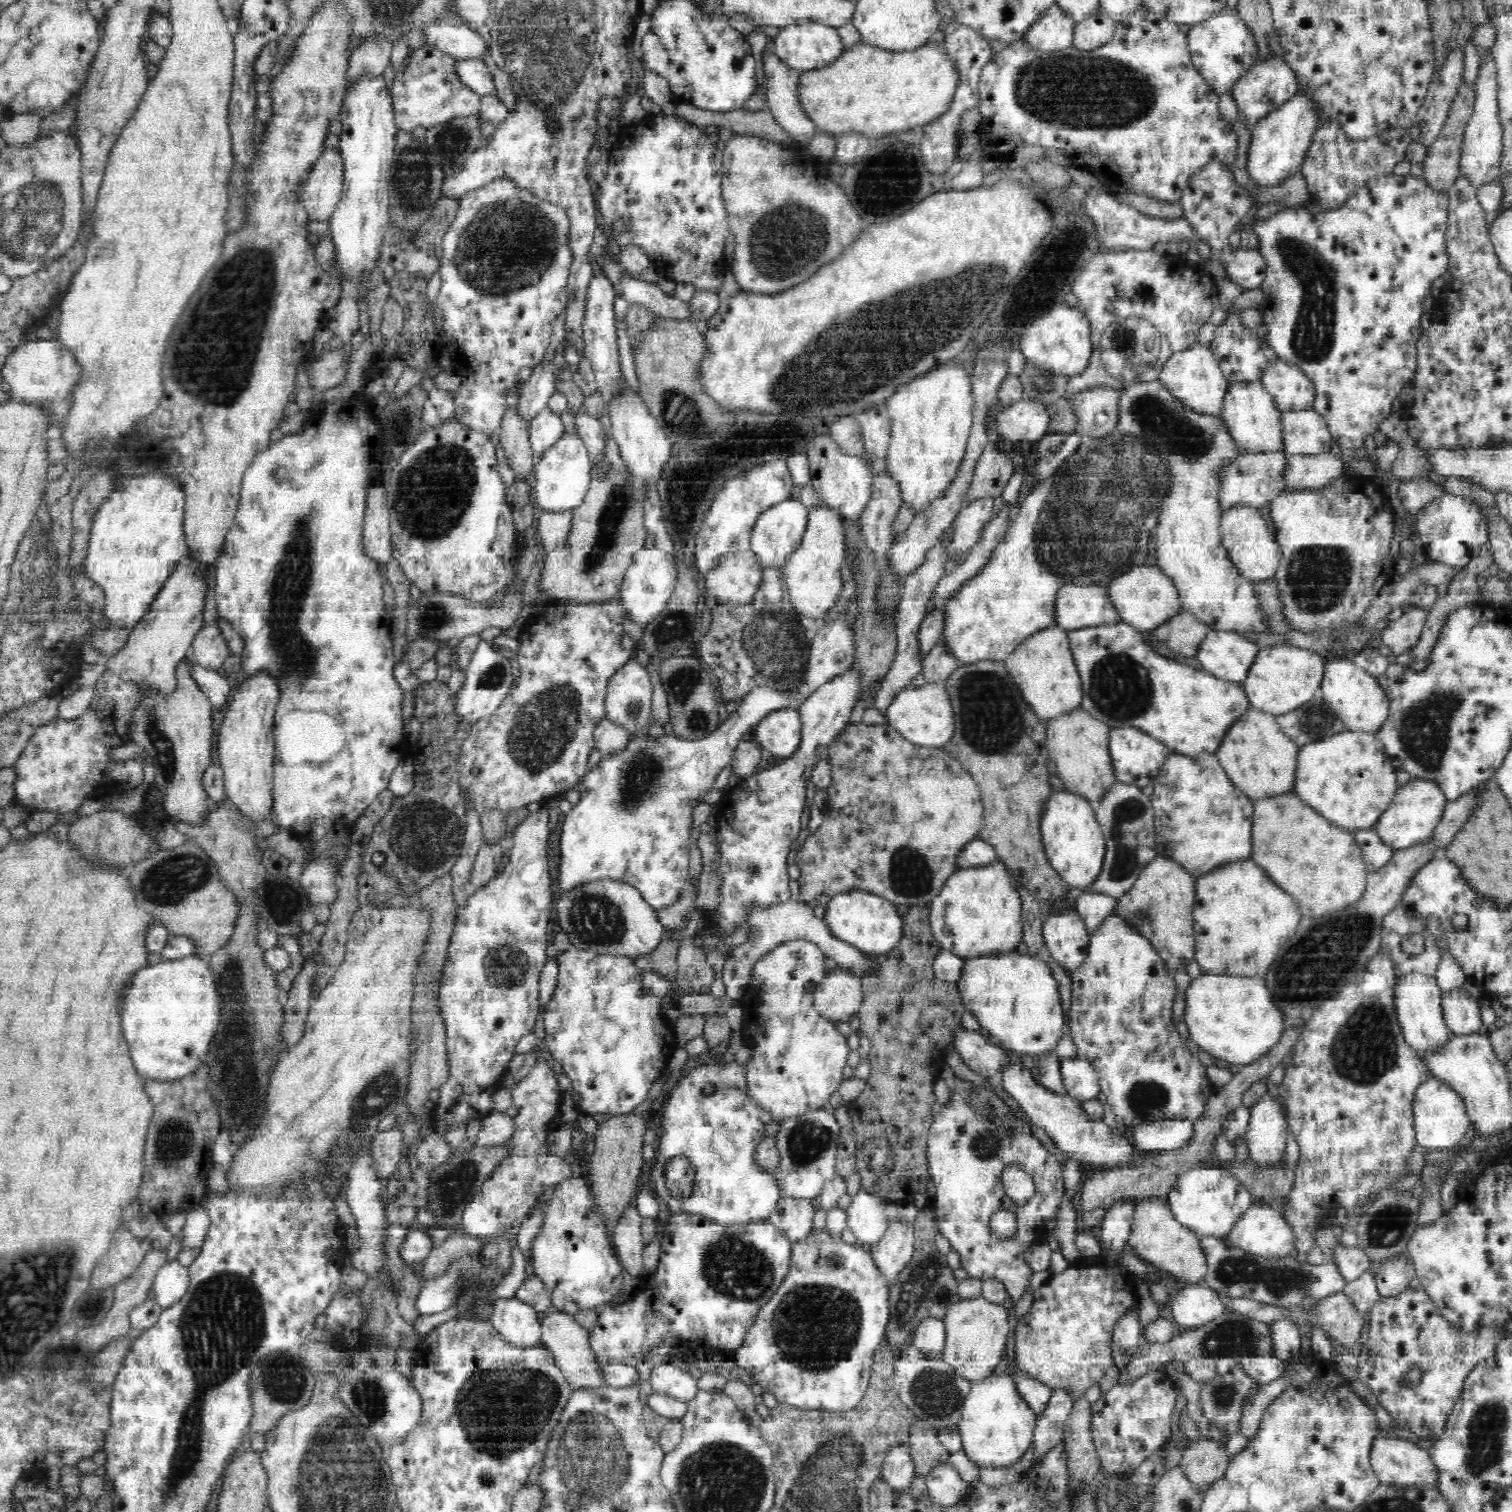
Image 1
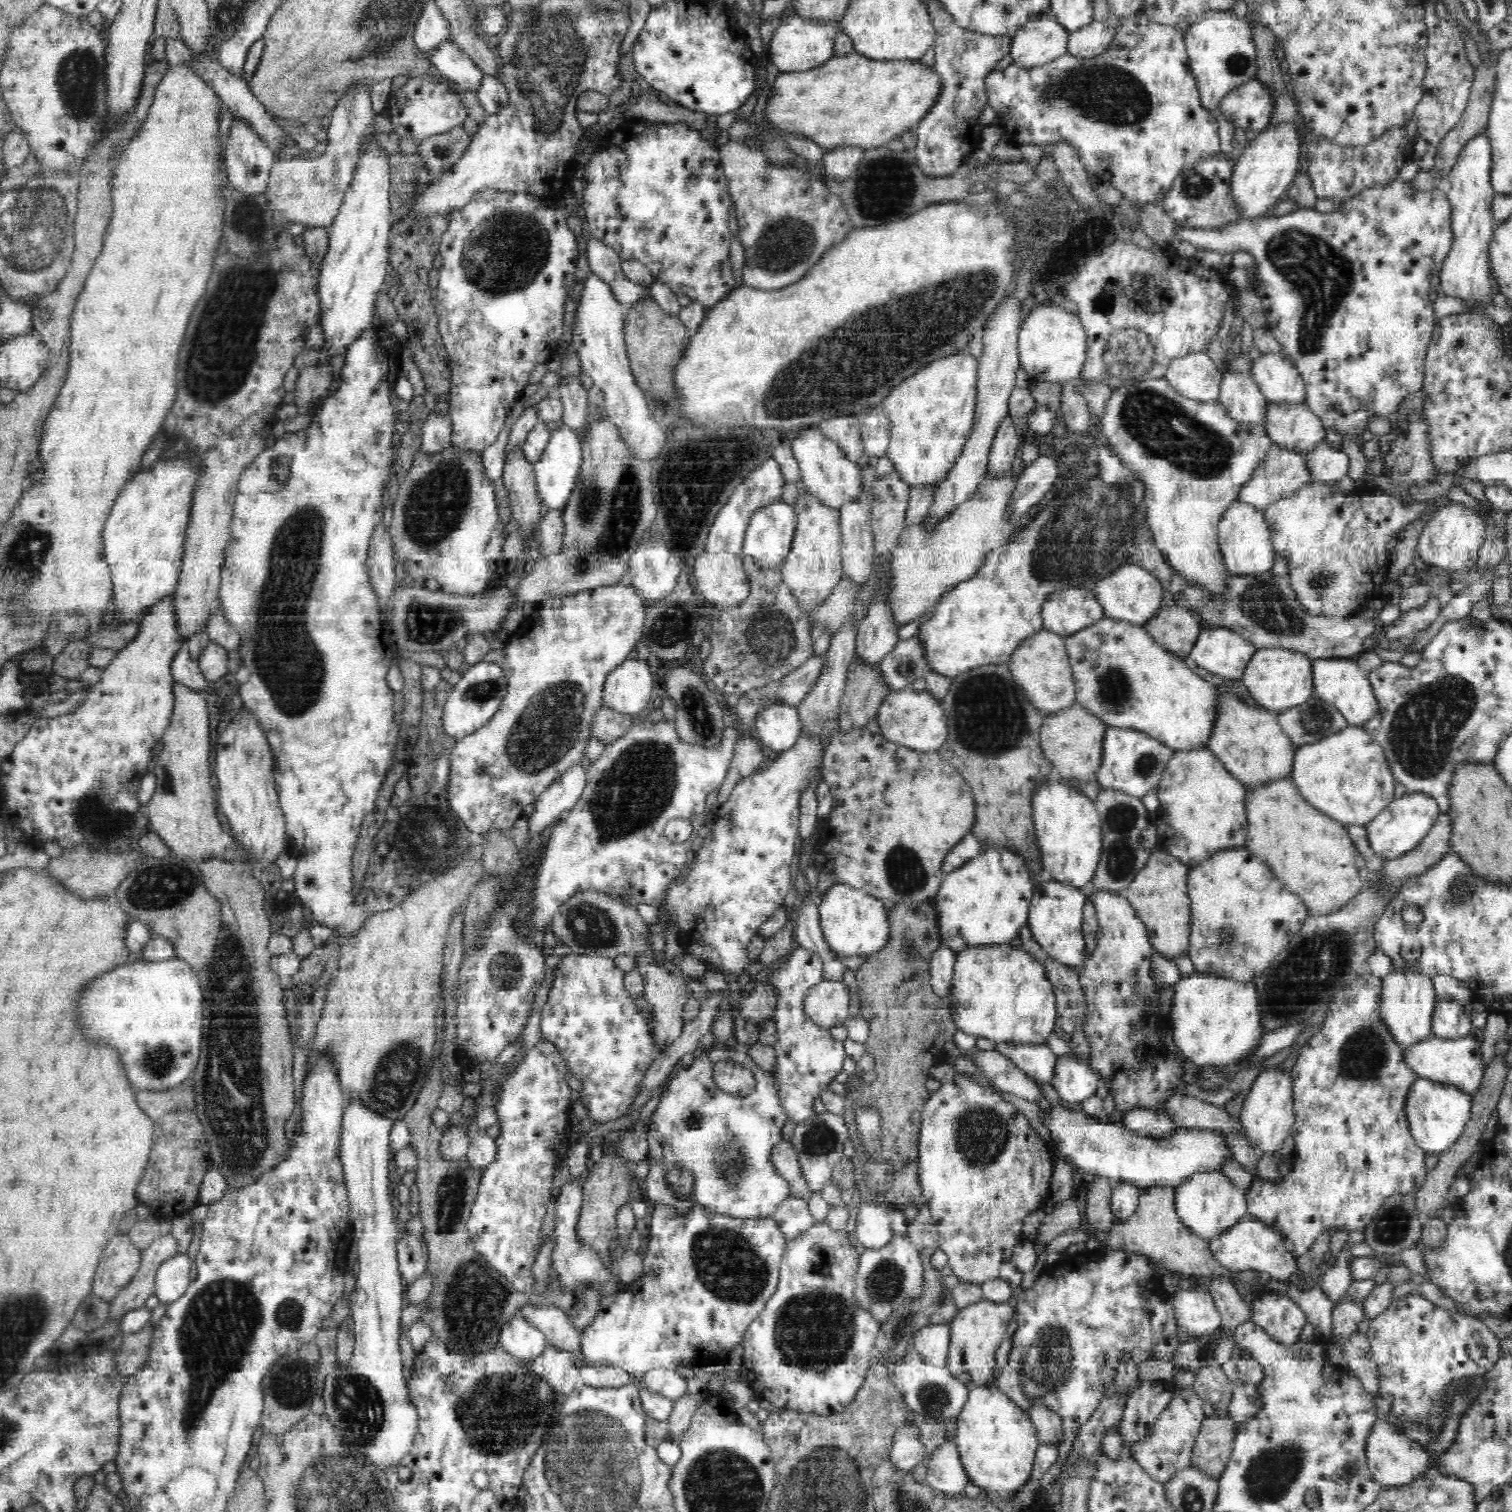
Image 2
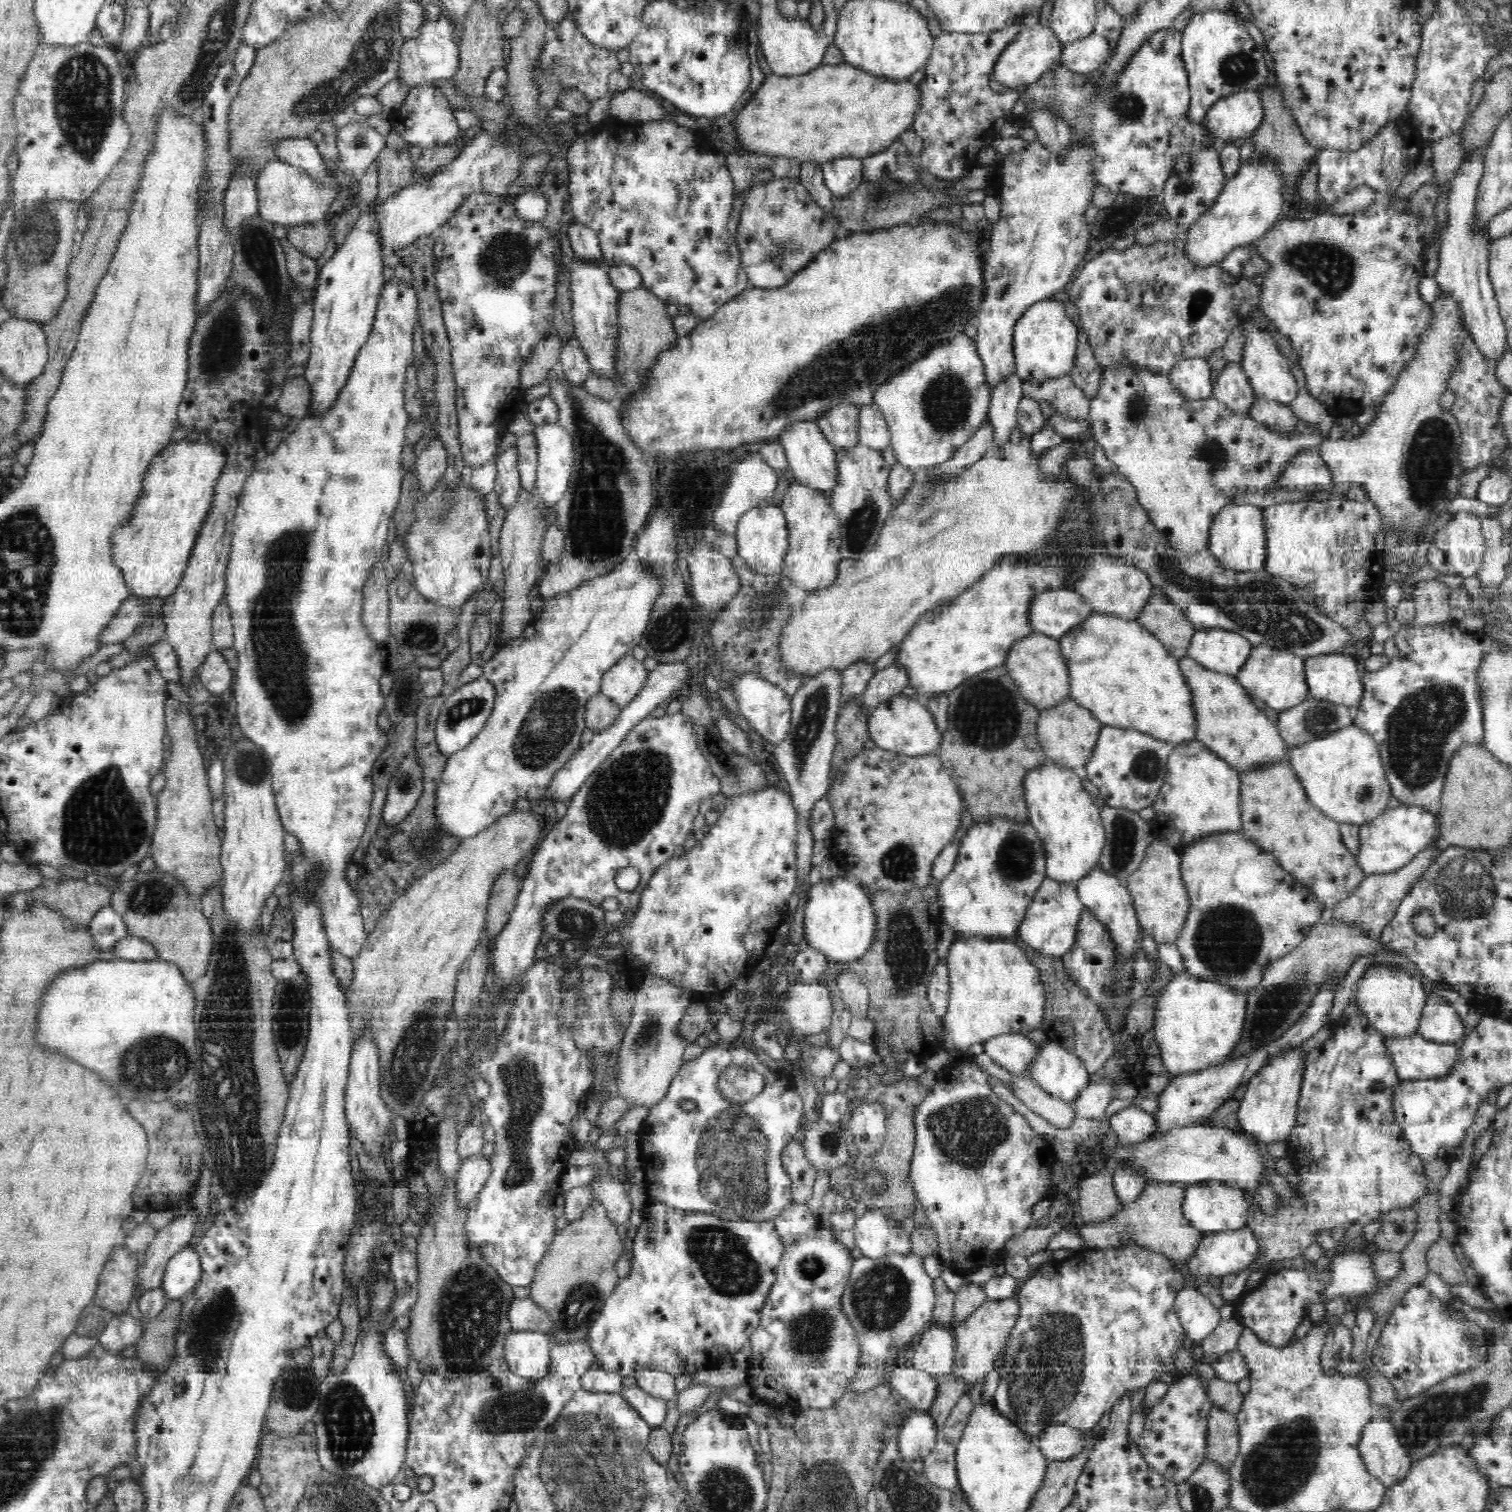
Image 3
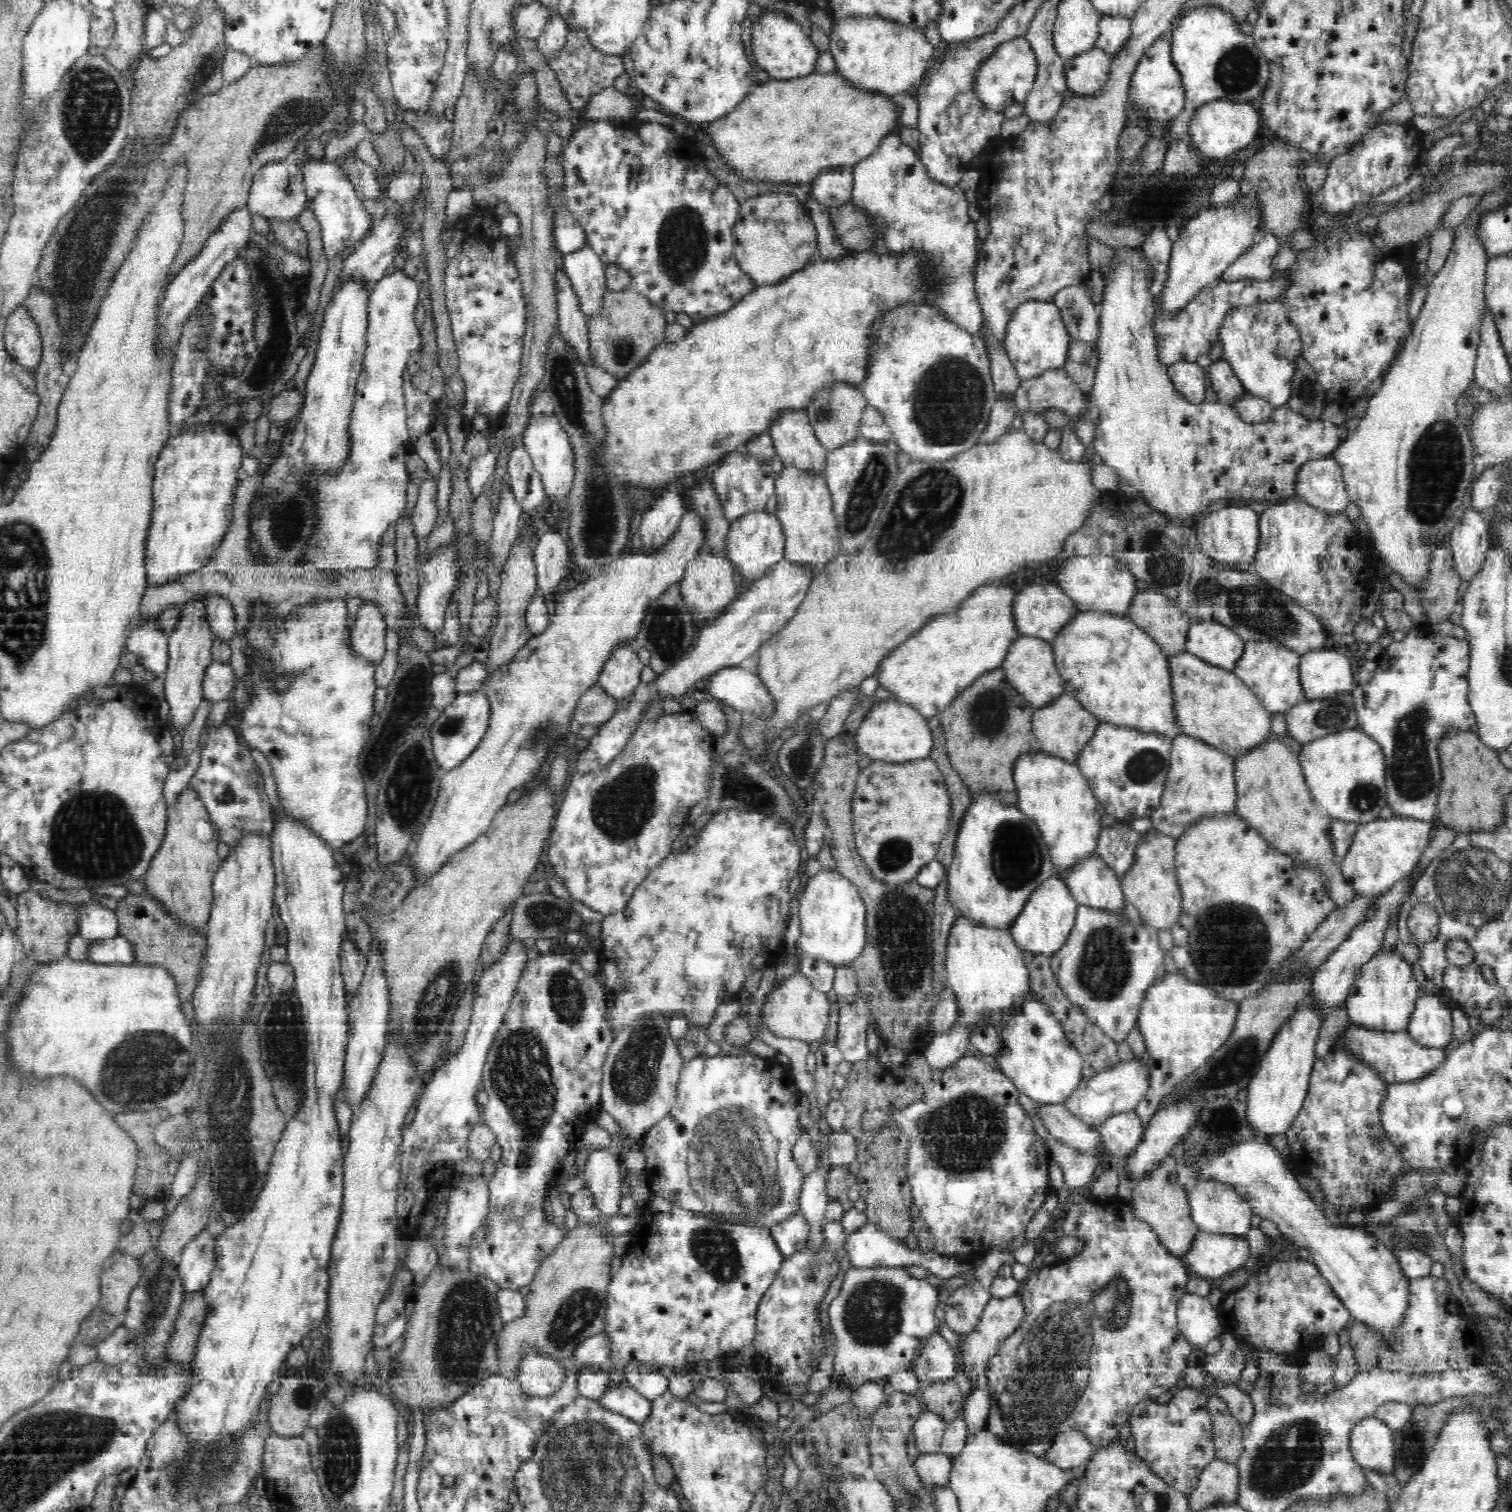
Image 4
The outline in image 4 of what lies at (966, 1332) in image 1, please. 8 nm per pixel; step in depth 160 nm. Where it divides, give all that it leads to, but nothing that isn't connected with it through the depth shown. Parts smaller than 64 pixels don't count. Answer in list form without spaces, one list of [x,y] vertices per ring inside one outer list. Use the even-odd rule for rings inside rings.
[[[1019,1295],[1001,1299],[992,1297],[986,1304],[982,1316],[979,1317],[978,1324],[970,1333],[966,1334],[965,1343],[960,1344],[960,1353],[964,1363],[963,1371],[975,1380],[982,1380],[988,1375],[992,1358],[996,1356],[1002,1343],[1018,1333],[1018,1327],[1024,1315],[1025,1308]]]

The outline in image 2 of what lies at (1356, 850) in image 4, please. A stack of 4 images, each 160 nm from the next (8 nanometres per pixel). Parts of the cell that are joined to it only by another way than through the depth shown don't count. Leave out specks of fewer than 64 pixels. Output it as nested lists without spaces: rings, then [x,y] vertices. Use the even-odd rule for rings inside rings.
[[[1410,792],[1394,799],[1378,816],[1375,816],[1365,829],[1370,848],[1374,854],[1392,860],[1416,848],[1430,832],[1441,812],[1437,800],[1424,792]]]

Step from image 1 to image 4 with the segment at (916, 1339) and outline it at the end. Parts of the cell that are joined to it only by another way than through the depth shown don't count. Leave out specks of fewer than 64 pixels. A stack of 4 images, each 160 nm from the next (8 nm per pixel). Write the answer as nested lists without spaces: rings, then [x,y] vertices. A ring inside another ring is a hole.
[[[939,1332],[930,1334],[913,1361],[913,1372],[922,1385],[937,1381],[954,1379],[956,1369],[956,1353]]]

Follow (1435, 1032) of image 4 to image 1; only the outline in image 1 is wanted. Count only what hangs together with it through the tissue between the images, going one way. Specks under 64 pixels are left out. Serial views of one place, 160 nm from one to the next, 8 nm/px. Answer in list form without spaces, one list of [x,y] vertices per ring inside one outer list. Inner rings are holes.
[[[1462,987],[1448,989],[1441,998],[1445,1023],[1454,1035],[1470,1035],[1484,1030],[1480,1019],[1479,1001],[1470,997]]]

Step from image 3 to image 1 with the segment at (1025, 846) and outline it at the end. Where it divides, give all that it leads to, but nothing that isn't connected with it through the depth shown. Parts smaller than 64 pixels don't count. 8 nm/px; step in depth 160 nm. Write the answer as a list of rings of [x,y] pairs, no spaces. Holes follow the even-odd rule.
[[[1000,860],[986,866],[958,868],[943,884],[930,906],[930,924],[933,938],[943,950],[954,952],[963,959],[984,955],[1005,955],[1023,942],[1022,902],[1016,889],[1016,879]]]

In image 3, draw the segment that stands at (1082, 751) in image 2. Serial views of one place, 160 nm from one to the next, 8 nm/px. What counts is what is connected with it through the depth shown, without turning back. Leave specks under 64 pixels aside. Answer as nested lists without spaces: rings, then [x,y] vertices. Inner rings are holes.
[[[1062,700],[1057,707],[1042,709],[1037,720],[1037,737],[1046,755],[1045,764],[1066,767],[1067,770],[1082,771],[1093,755],[1098,735],[1104,724],[1087,708],[1080,707],[1074,700]]]

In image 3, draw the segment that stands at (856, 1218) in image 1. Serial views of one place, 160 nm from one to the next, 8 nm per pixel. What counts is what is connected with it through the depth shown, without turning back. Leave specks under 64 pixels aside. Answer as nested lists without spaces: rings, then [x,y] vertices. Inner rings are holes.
[[[868,1209],[861,1218],[857,1218],[853,1233],[856,1248],[860,1248],[862,1256],[882,1257],[888,1252],[912,1253],[911,1237],[902,1230],[900,1223],[888,1218],[881,1210]]]

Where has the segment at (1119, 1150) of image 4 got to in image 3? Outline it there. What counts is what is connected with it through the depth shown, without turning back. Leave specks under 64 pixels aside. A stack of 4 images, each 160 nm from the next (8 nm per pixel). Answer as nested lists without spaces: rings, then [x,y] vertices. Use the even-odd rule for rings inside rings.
[[[1130,1106],[1111,1115],[1107,1128],[1112,1132],[1113,1138],[1125,1144],[1136,1144],[1154,1136],[1158,1120],[1153,1113],[1137,1106]]]

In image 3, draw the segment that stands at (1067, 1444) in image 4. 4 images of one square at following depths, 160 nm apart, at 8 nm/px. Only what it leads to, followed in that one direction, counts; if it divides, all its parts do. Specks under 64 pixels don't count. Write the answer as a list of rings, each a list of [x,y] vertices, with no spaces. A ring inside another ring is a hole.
[[[1104,1414],[1094,1429],[1078,1431],[1064,1423],[1055,1422],[1038,1434],[1038,1446],[1049,1463],[1065,1462],[1081,1454],[1092,1438],[1103,1434],[1110,1424],[1110,1415]]]

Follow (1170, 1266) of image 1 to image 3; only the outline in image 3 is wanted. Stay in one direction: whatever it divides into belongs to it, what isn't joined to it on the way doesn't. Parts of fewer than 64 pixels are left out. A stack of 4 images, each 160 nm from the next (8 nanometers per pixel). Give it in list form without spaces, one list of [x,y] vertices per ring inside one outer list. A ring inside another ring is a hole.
[[[1148,1182],[1134,1202],[1122,1204],[1121,1209],[1110,1219],[1098,1223],[1085,1223],[1077,1233],[1085,1244],[1082,1248],[1119,1248],[1124,1244],[1133,1244],[1133,1246],[1146,1247],[1146,1250],[1162,1253],[1166,1258],[1172,1259],[1176,1263],[1190,1260],[1196,1254],[1204,1233],[1192,1227],[1182,1214],[1180,1208],[1185,1188],[1186,1186],[1182,1184]]]

